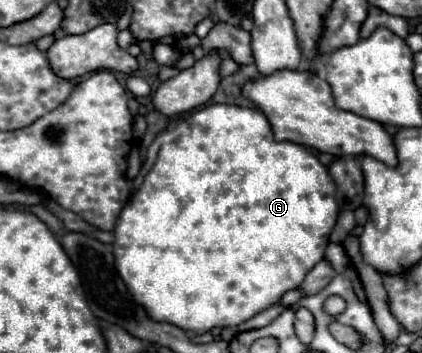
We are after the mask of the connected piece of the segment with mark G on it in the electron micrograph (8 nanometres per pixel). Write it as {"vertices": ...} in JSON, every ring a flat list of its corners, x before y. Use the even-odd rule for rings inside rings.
{"vertices":[[211,104,199,110,193,110,187,118,179,120,171,128,163,130,157,138,160,142,155,166,145,176,141,188,130,197,125,208,121,210,113,230,113,256,115,268,123,278,133,300,141,304,147,314,157,322,175,324,183,330,203,334,211,328,239,326,261,310,277,304,287,290,297,288,307,272,325,256,329,244,329,234,337,222,337,202,335,202,335,182,329,176,329,170,317,160,317,156,295,142,277,142,273,138,271,126,263,112,255,108,241,108,229,104]]}

